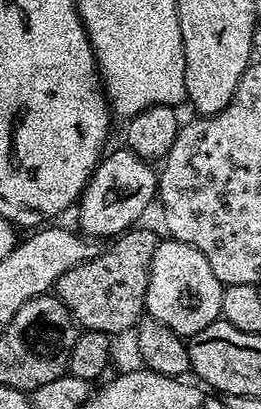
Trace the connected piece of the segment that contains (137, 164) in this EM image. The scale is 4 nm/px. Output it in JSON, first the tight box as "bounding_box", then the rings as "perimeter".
{"bounding_box":[76,146,159,238],"perimeter":[[[119,146],[115,152],[107,151],[95,166],[94,173],[90,175],[90,181],[86,183],[86,188],[78,198],[76,213],[78,212],[79,225],[77,224],[77,227],[91,238],[121,236],[123,232],[135,227],[141,221],[138,219],[149,210],[150,203],[155,203],[158,195],[158,178],[159,173],[156,171],[155,165],[149,160],[140,159],[129,148]]]}

